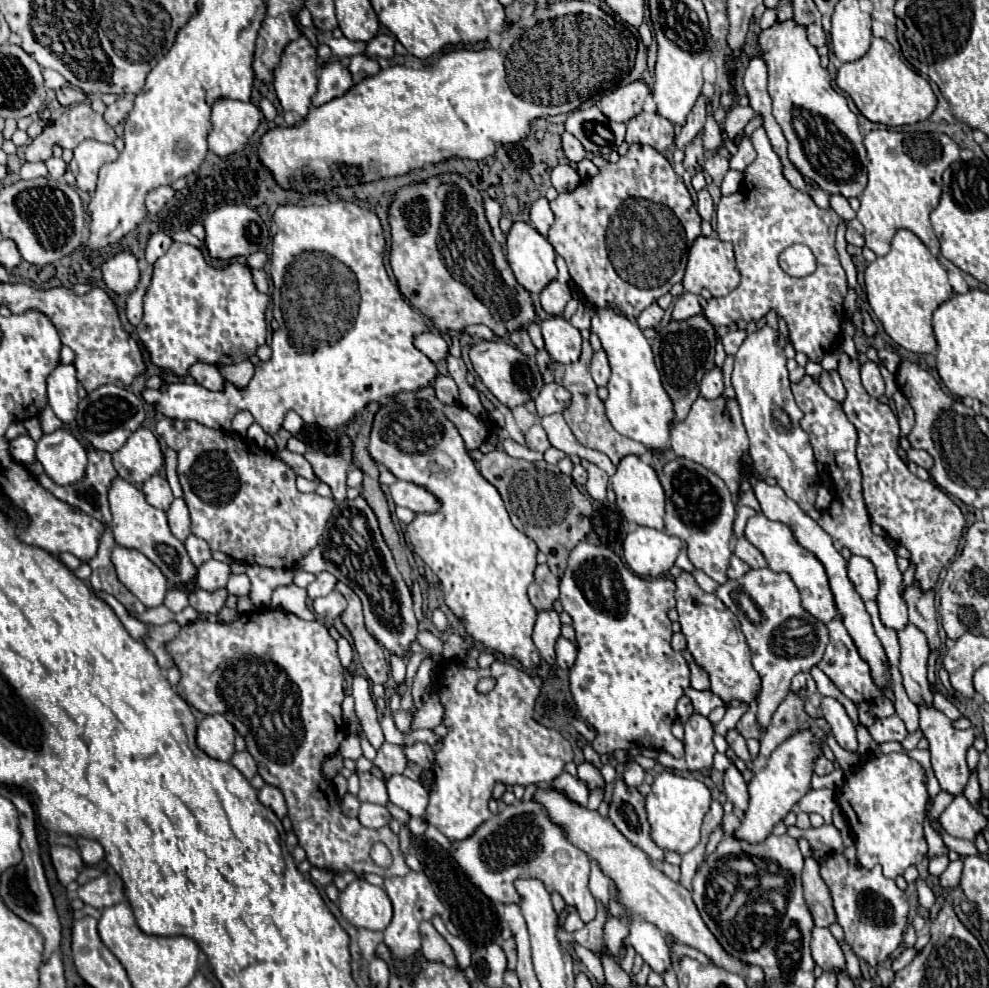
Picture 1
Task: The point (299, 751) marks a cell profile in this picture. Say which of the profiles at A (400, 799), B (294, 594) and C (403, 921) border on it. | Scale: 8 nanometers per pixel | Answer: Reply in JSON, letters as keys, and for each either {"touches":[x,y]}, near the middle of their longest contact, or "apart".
{"A":"apart","B":{"touches":[293,613]},"C":{"touches":[398,876]}}

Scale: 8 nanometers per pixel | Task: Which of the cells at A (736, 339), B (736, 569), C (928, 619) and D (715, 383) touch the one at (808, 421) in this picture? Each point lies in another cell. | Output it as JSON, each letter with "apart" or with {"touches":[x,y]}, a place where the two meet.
{"A":"apart","B":"apart","C":{"touches":[905,604]},"D":"apart"}

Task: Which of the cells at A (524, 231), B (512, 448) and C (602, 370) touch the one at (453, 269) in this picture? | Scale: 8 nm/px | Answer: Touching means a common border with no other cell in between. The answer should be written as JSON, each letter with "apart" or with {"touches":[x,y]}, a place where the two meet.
{"A":{"touches":[514,275]},"B":"apart","C":"apart"}

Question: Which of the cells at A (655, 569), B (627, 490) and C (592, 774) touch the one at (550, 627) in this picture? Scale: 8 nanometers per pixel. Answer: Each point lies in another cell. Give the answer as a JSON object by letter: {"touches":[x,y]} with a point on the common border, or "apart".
{"A":"apart","B":"apart","C":"apart"}

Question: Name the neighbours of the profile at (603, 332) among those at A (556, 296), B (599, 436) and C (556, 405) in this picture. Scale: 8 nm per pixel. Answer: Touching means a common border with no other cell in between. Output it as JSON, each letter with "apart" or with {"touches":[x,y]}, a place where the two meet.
{"A":"apart","B":{"touches":[618,431]},"C":"apart"}

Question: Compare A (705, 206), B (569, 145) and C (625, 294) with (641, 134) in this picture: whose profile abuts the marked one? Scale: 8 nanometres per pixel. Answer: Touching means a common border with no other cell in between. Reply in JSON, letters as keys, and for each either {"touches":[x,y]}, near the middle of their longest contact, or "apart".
{"A":"apart","B":"apart","C":{"touches":[647,145]}}

